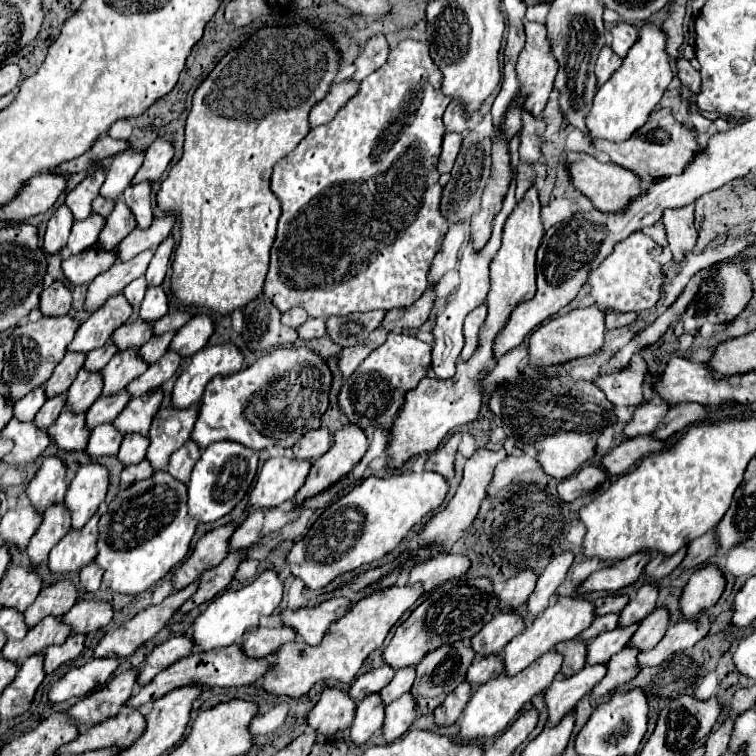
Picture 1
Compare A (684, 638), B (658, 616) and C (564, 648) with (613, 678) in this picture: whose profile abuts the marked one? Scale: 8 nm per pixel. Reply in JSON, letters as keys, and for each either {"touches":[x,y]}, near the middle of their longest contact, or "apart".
{"A":{"touches":[637,661]},"B":{"touches":[634,647]},"C":"apart"}

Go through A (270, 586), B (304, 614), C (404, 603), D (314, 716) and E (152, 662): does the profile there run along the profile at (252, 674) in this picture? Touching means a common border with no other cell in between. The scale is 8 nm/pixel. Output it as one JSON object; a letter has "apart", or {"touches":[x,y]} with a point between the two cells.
{"A":{"touches":[216,648]},"B":"apart","C":{"touches":[268,670]},"D":"apart","E":{"touches":[167,667]}}

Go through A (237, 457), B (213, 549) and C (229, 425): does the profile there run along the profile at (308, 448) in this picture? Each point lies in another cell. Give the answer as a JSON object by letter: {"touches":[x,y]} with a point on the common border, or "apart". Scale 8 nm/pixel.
{"A":"apart","B":"apart","C":{"touches":[305,433]}}

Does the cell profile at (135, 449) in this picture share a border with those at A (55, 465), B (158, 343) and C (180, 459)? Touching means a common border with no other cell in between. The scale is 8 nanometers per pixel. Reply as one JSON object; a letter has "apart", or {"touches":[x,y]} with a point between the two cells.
{"A":"apart","B":"apart","C":"apart"}

